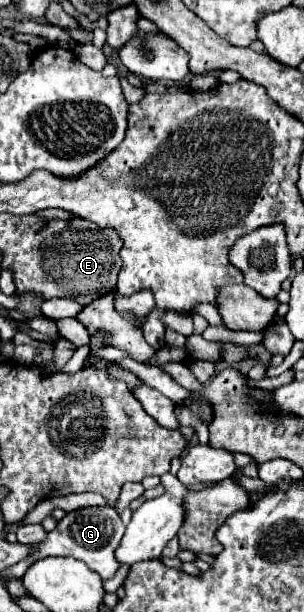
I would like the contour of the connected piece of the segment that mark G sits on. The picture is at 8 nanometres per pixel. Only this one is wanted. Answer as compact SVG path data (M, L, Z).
M85 507L67 513L61 521L57 521L57 527L47 533L47 537L33 547L37 547L37 559L49 557L49 555L63 555L63 557L75 557L83 561L91 571L97 571L101 579L111 579L117 571L117 559L115 549L125 533L125 525L121 523L121 517L111 507Z

